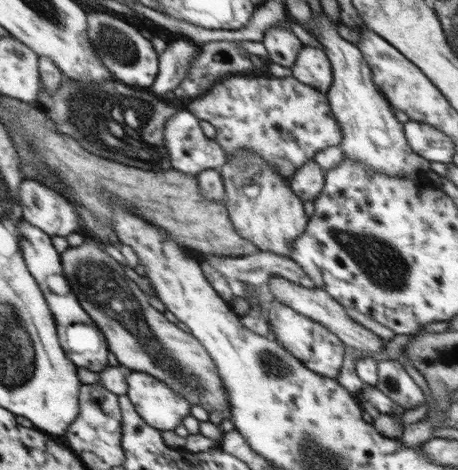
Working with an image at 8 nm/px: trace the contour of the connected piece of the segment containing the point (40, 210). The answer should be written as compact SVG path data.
M31 178L19 186L23 220L50 237L83 232L79 213L65 197Z

